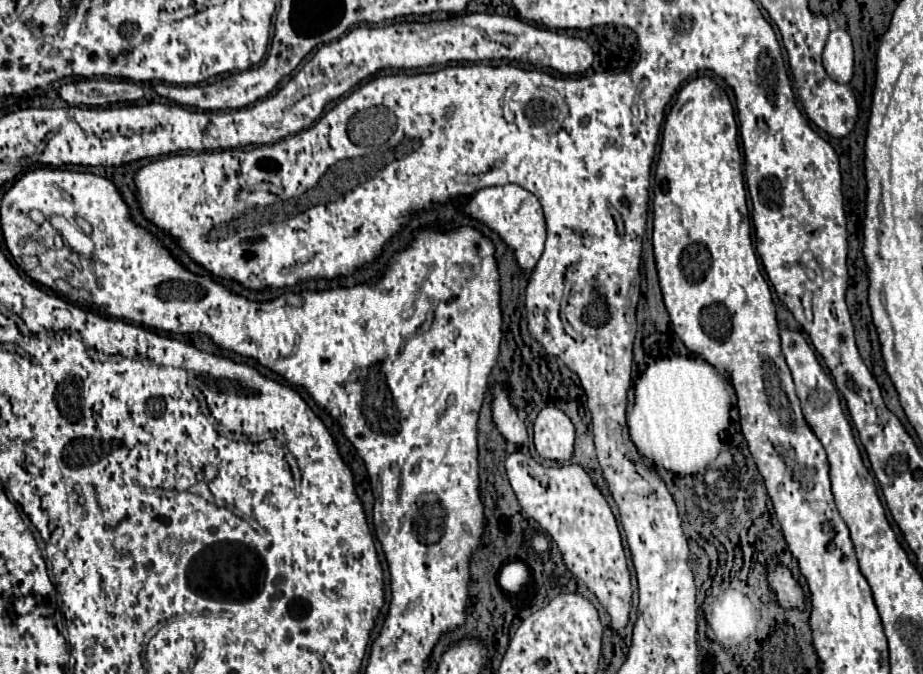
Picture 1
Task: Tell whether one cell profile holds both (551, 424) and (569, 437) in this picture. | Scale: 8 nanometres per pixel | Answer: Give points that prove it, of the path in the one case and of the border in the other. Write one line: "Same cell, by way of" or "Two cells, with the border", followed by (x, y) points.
Same cell, by way of (559, 432)

